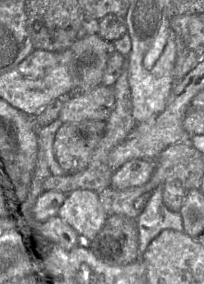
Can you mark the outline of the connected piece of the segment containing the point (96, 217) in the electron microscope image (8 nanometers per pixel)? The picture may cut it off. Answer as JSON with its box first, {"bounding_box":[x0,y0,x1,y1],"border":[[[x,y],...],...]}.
{"bounding_box":[58,189,108,241],"border":[[[76,189],[67,194],[58,215],[88,241],[97,236],[108,218],[98,192],[89,189]]]}

